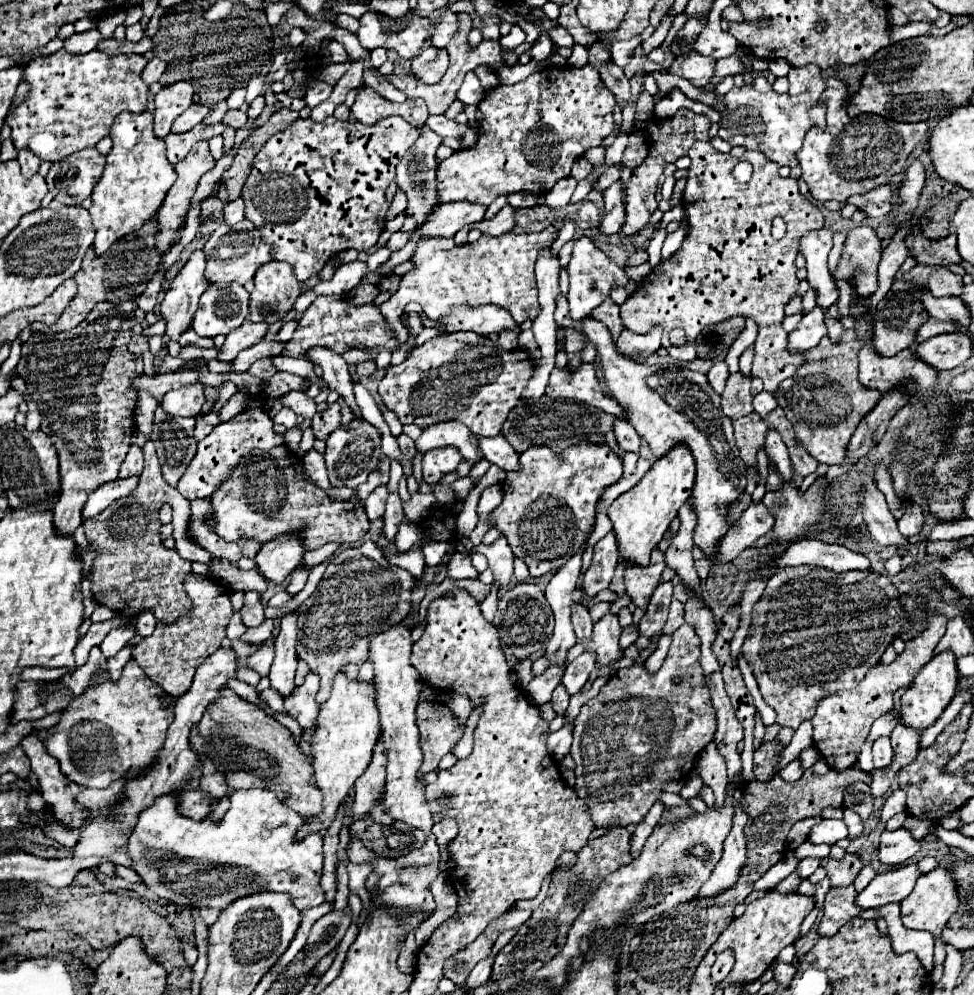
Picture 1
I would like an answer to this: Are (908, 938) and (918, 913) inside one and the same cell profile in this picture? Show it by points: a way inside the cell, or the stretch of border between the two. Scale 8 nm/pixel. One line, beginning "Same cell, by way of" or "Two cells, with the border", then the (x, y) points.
Two cells, with the border (900, 902), (900, 916), (905, 927), (925, 930), (933, 934), (935, 940), (934, 969), (930, 974)

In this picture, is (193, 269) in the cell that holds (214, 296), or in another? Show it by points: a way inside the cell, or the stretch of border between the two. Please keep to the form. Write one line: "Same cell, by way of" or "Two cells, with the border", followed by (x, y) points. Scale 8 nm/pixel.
Two cells, with the border (190, 328), (190, 324), (192, 324), (193, 317), (198, 309), (201, 295), (208, 288), (208, 282)

